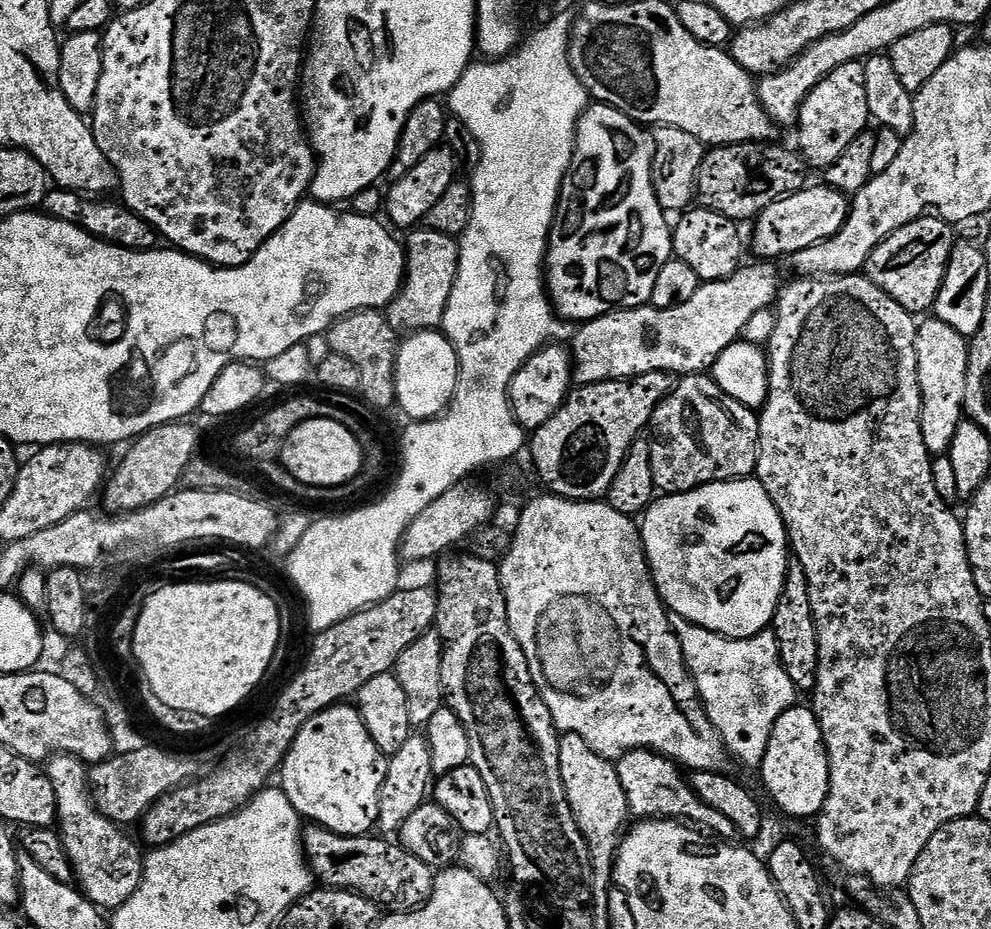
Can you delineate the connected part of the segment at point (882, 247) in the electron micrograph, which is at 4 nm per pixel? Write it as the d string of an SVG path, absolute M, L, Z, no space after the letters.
M925 214L919 220L910 222L894 234L890 234L870 254L866 265L866 275L881 288L898 306L907 312L921 314L933 307L938 298L938 290L944 285L944 275L952 257L952 247L958 243L958 236L951 223L935 214Z

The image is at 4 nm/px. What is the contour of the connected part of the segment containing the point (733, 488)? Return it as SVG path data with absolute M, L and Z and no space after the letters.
M755 478L723 480L717 484L703 484L700 488L695 488L689 492L661 495L648 507L648 511L643 513L642 535L644 538L644 553L648 556L652 580L655 582L658 594L669 613L686 618L691 624L697 624L731 640L749 640L750 637L758 635L759 632L765 631L771 625L779 599L782 598L784 583L787 582L790 545L788 543L788 531L784 529L782 518L774 506L770 494L766 494L766 490L759 480Z

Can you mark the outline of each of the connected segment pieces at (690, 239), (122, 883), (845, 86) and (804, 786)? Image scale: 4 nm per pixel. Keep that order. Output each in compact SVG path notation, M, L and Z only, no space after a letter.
M699 206L689 207L680 218L672 228L672 251L675 259L692 267L701 282L725 280L742 267L740 255L744 248L746 252L746 244L740 241L741 225L737 221L726 218L721 212Z
M67 754L53 755L47 761L46 771L56 795L56 818L60 841L76 871L76 884L79 891L83 892L84 897L101 910L121 908L132 897L134 890L138 890L140 879L144 873L144 856L142 851L140 852L141 845L139 843L136 845L124 833L127 831L121 825L115 824L113 820L103 816L96 805L92 803L88 787L89 769L80 757Z
M853 62L838 66L825 80L818 82L818 86L810 90L800 107L798 151L804 157L805 165L823 170L838 162L838 158L842 158L842 150L846 150L846 146L850 146L850 142L854 142L858 134L866 131L869 124L863 63Z
M793 706L787 708L774 722L770 742L766 746L764 761L758 769L764 775L764 788L772 800L788 816L819 816L828 797L830 766L828 751L822 738L822 730L811 707Z

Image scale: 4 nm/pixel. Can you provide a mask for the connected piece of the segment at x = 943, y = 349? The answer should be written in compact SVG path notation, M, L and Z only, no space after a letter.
M929 318L917 327L915 354L918 362L920 397L923 400L920 425L923 441L933 456L947 453L952 445L954 433L964 419L969 347L964 336L941 320Z

